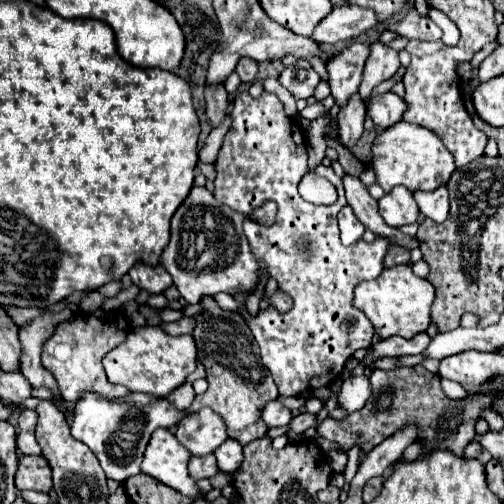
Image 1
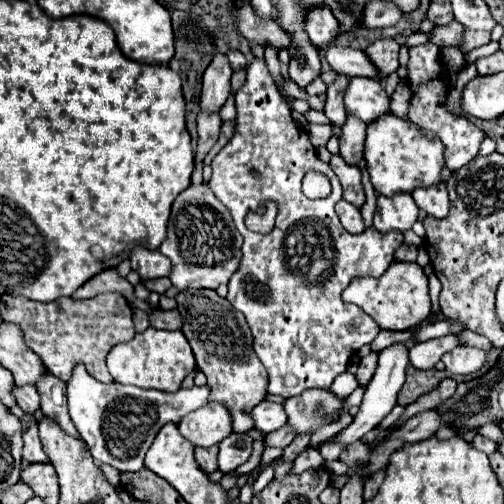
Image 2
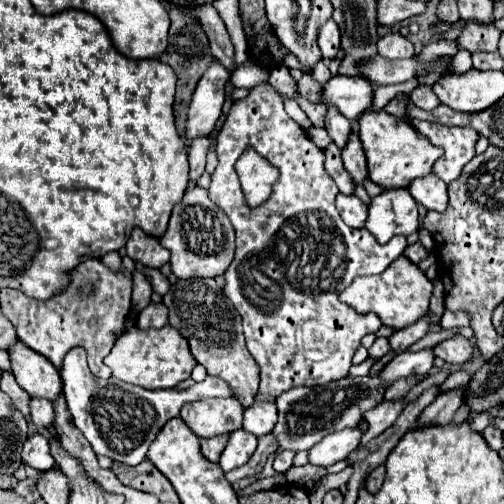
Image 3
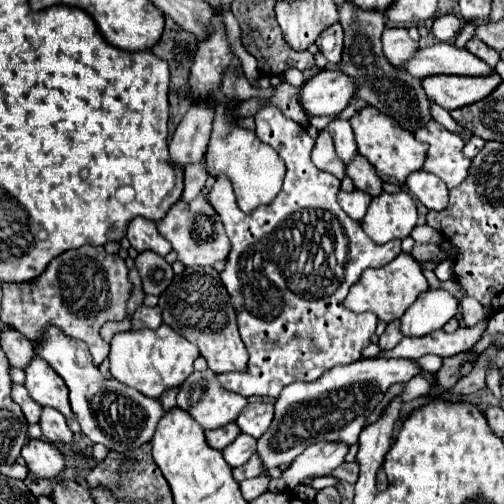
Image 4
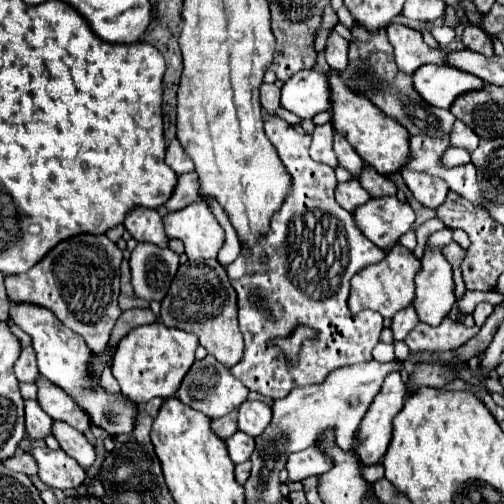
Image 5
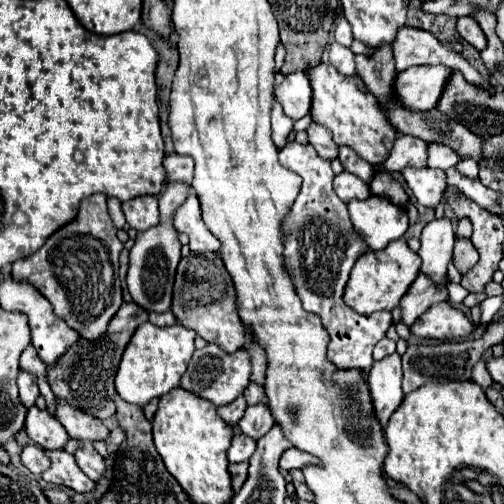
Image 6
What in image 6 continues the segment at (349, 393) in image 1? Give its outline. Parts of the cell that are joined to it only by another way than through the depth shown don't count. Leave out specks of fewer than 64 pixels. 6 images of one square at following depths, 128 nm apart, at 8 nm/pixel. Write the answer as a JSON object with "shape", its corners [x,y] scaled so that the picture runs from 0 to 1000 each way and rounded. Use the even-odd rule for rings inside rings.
{"shape":[[[829,544],[829,552],[821,556],[821,563],[813,567],[813,575],[806,579],[806,587],[794,595],[794,611],[798,611],[798,639],[813,651],[857,603],[889,595],[889,579],[885,567],[877,571],[861,571],[857,556],[841,544]]]}

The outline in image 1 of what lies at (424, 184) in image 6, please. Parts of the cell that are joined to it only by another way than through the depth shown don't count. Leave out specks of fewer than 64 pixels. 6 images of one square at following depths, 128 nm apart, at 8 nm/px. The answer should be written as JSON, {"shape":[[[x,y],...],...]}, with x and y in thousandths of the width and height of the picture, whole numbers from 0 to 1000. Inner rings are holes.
{"shape":[[[885,369],[861,377],[861,381],[821,381],[825,405],[833,421],[861,437],[861,440],[881,440],[889,433],[889,377]]]}

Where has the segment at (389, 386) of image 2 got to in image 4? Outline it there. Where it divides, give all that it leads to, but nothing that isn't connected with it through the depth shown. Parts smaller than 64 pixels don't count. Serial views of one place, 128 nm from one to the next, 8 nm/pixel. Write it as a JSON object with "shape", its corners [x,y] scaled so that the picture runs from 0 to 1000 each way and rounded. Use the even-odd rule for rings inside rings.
{"shape":[[[849,575],[794,631],[798,667],[833,671],[861,655],[873,655],[909,619],[909,595],[885,575]],[[671,877],[619,881],[579,917],[579,925],[556,948],[544,948],[536,956],[532,972],[575,976],[611,944],[627,944],[627,948],[647,944],[683,917],[690,893],[694,893],[690,881],[671,881]]]}

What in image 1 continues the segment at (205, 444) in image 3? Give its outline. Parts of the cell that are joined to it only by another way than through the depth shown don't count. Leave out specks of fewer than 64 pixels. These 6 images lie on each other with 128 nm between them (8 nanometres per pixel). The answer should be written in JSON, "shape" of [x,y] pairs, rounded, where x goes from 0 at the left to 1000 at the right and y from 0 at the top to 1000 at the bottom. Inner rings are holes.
{"shape":[[[413,901],[413,905],[381,905],[373,921],[373,937],[385,952],[401,952],[401,948],[421,948],[437,933],[425,901]]]}

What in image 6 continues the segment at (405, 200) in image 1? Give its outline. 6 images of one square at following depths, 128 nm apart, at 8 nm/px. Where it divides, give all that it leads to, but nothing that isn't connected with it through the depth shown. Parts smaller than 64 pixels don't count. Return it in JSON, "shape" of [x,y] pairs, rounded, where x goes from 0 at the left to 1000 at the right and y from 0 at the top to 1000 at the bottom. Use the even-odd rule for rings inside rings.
{"shape":[[[738,385],[730,397],[698,397],[690,417],[702,456],[738,496],[762,496],[810,456],[810,421],[758,389]]]}

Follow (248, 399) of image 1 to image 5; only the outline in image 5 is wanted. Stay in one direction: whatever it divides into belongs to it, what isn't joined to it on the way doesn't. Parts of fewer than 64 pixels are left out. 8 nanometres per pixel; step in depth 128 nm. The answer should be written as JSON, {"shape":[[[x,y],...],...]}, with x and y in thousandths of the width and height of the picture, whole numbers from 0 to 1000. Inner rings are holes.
{"shape":[[[433,516],[361,524],[337,563],[333,583],[317,603],[317,635],[329,647],[389,663],[397,671],[397,687],[405,687],[409,698],[440,718],[448,730],[460,730],[480,714],[484,675],[472,655],[468,579]]]}

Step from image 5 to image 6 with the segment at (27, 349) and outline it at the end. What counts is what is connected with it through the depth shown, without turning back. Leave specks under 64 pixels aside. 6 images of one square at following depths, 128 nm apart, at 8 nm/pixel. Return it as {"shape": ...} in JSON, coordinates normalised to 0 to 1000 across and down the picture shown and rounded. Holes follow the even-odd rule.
{"shape":[[[40,734],[36,738],[36,770],[40,770],[40,794],[52,810],[67,806],[67,794],[79,786],[75,778],[75,766],[71,766],[71,746],[52,738],[52,734]]]}

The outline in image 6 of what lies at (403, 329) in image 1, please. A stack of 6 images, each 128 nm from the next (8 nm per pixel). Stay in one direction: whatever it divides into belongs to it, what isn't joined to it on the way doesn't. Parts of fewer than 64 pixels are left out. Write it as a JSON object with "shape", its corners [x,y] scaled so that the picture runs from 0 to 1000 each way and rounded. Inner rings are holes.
{"shape":[[[806,472],[782,476],[778,484],[770,484],[770,492],[754,500],[734,496],[710,512],[687,563],[683,599],[710,623],[738,623],[746,615],[782,615],[794,591],[810,579],[813,563],[825,556],[829,540],[833,540],[833,508],[810,492]]]}

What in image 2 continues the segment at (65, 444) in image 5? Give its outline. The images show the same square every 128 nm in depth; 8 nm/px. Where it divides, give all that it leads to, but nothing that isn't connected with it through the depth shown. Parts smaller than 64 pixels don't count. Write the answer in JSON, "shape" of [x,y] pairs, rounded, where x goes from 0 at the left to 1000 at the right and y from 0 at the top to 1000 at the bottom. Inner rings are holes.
{"shape":[[[63,762],[28,766],[24,786],[32,790],[32,802],[56,821],[63,821],[71,810],[79,810],[79,786],[75,786],[75,778],[71,778],[71,770]]]}

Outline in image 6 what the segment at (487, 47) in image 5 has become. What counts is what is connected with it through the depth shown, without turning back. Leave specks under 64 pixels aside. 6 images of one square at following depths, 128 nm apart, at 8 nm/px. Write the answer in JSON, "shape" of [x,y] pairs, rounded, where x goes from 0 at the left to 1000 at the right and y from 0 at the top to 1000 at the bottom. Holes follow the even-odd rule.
{"shape":[[[933,32],[925,36],[909,36],[909,63],[913,71],[933,87],[940,91],[944,99],[960,99],[964,95],[964,79],[960,79],[960,63],[952,63],[952,52],[944,40],[937,40]]]}

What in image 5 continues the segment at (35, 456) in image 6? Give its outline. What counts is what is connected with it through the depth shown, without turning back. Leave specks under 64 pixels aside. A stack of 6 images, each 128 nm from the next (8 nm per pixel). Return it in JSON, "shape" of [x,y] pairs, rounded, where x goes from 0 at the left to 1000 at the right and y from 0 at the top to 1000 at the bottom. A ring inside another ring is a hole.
{"shape":[[[36,897],[28,901],[24,909],[8,913],[8,925],[28,933],[28,937],[44,937],[52,944],[67,944],[75,937],[75,925],[71,925],[71,913],[56,901],[56,897]]]}

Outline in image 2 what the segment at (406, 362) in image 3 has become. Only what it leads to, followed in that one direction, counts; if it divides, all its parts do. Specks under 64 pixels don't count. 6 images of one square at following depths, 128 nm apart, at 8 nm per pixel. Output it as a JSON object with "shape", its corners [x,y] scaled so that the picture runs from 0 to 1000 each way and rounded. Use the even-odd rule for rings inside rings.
{"shape":[[[885,663],[849,679],[825,683],[810,698],[813,722],[821,722],[829,734],[849,734],[857,730],[885,698],[897,698],[897,690],[917,687],[917,675],[905,663]],[[623,770],[623,774],[599,778],[595,786],[571,790],[563,798],[563,810],[571,821],[571,841],[587,849],[587,861],[603,861],[611,853],[627,857],[635,845],[655,841],[647,825],[663,817],[675,821],[683,810],[683,798],[675,798],[655,774]]]}

